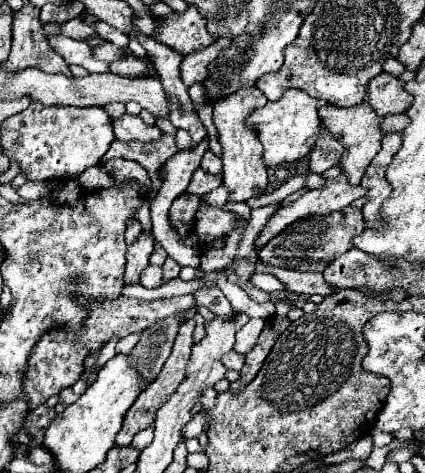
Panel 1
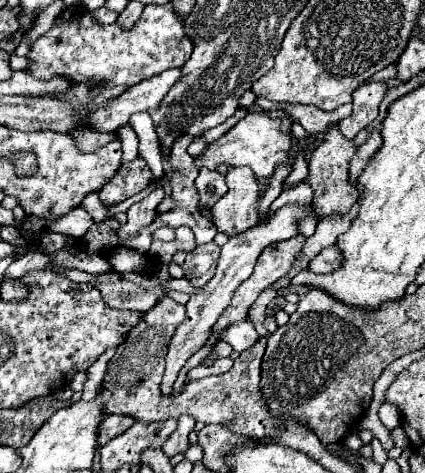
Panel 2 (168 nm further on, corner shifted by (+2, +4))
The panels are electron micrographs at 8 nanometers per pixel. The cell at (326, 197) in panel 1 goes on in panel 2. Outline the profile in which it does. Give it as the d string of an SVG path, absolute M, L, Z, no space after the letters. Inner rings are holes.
M289 204L289 206L283 206L279 208L267 224L259 224L257 228L251 228L247 232L243 232L241 236L233 236L229 238L229 242L221 248L221 256L217 260L217 270L215 270L215 276L201 288L201 292L193 294L189 298L189 302L185 304L187 312L185 312L185 320L177 326L171 342L169 342L169 348L167 348L167 356L165 356L165 374L163 374L163 384L161 384L161 390L163 394L171 394L173 390L173 382L177 380L177 374L179 370L183 368L183 364L187 362L189 356L193 356L199 348L203 348L209 340L209 334L211 334L211 328L215 326L217 318L221 316L223 308L229 306L231 298L233 298L233 292L235 288L247 278L251 276L253 268L255 268L255 262L259 258L259 254L263 252L265 246L273 244L273 242L279 242L279 240L287 240L291 236L297 236L297 226L301 222L301 218L305 216L305 208L301 206L295 206L295 204Z

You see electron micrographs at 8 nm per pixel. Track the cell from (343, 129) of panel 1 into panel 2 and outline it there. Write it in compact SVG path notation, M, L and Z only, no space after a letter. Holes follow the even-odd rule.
M331 126L331 130L325 134L323 142L311 152L309 156L309 176L307 184L313 188L313 210L317 212L317 218L329 218L329 216L345 216L351 206L359 198L359 190L349 184L349 160L355 154L355 146L351 140L343 138L337 126Z

